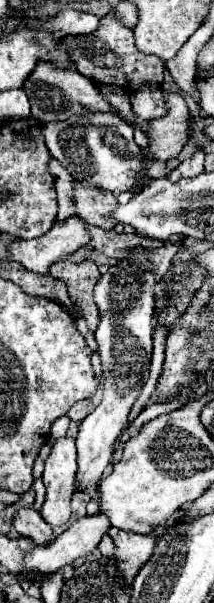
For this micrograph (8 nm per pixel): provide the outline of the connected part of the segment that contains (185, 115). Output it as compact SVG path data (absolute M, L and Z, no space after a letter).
M169 94L167 96L167 116L159 118L159 120L151 120L149 122L149 154L145 152L143 156L147 160L169 160L175 158L183 146L189 142L189 134L191 134L191 114L189 108L185 104L185 98L181 94Z

